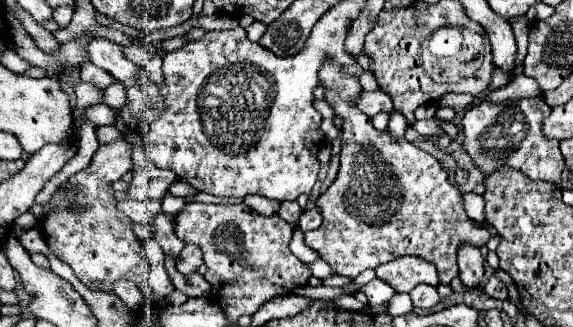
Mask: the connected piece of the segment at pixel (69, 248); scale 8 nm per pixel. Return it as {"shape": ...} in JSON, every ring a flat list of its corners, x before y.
{"shape":[[124,138,100,146,90,166,70,176,68,182,60,186,64,194,74,192,72,204,66,208,56,208,54,198,44,204,48,214,44,214,40,222,40,230,46,238,46,244,58,260,66,262,74,274,96,292,114,292,114,282,118,280,132,280,140,286,148,274,142,240,132,230,134,222,122,210,118,210,112,188,112,184,132,168,130,154,132,150]]}

